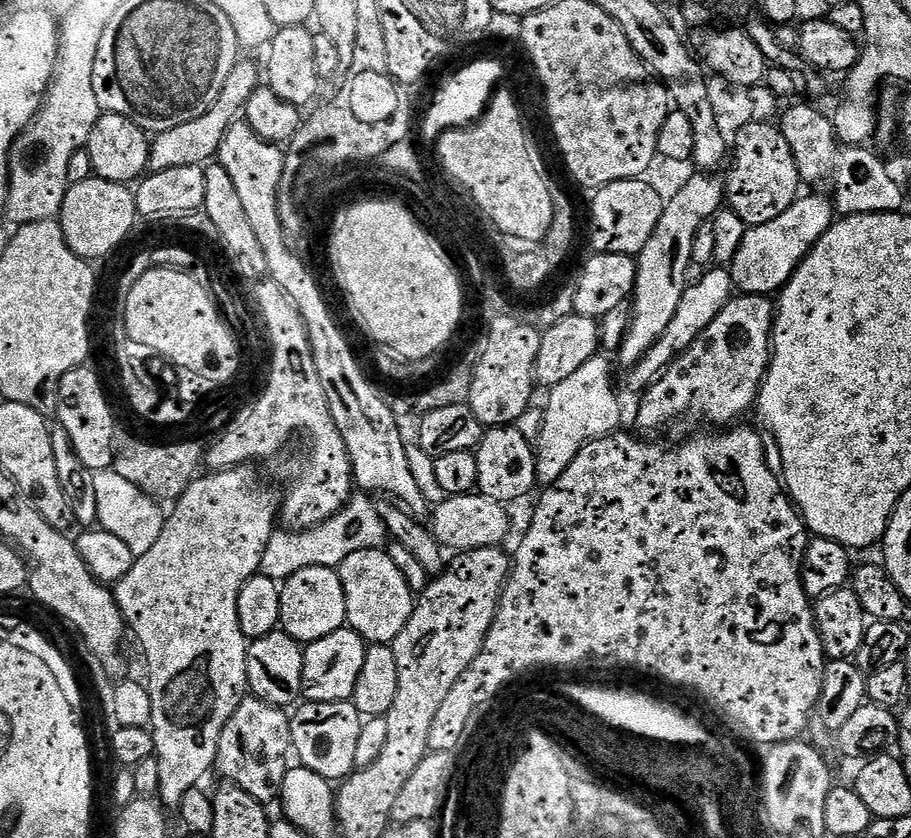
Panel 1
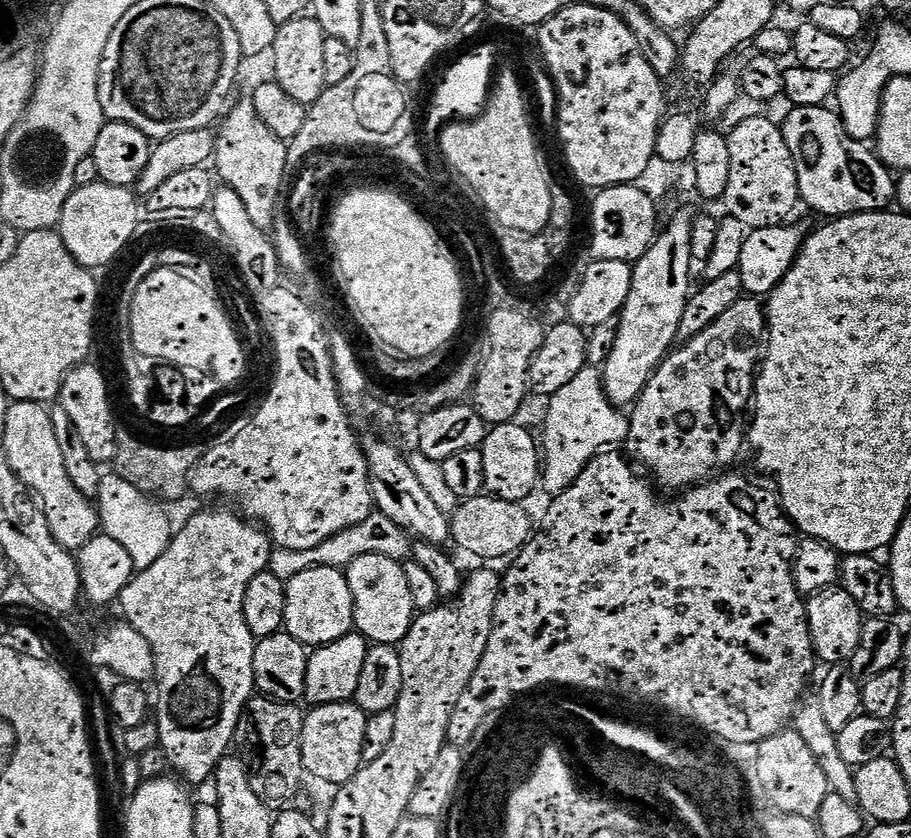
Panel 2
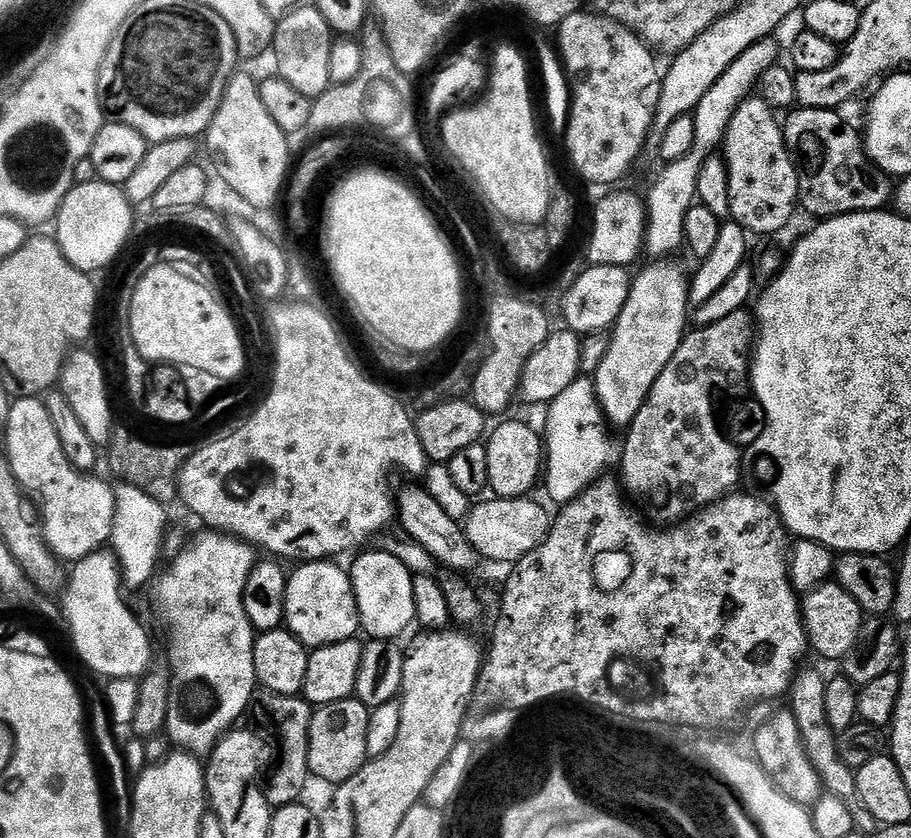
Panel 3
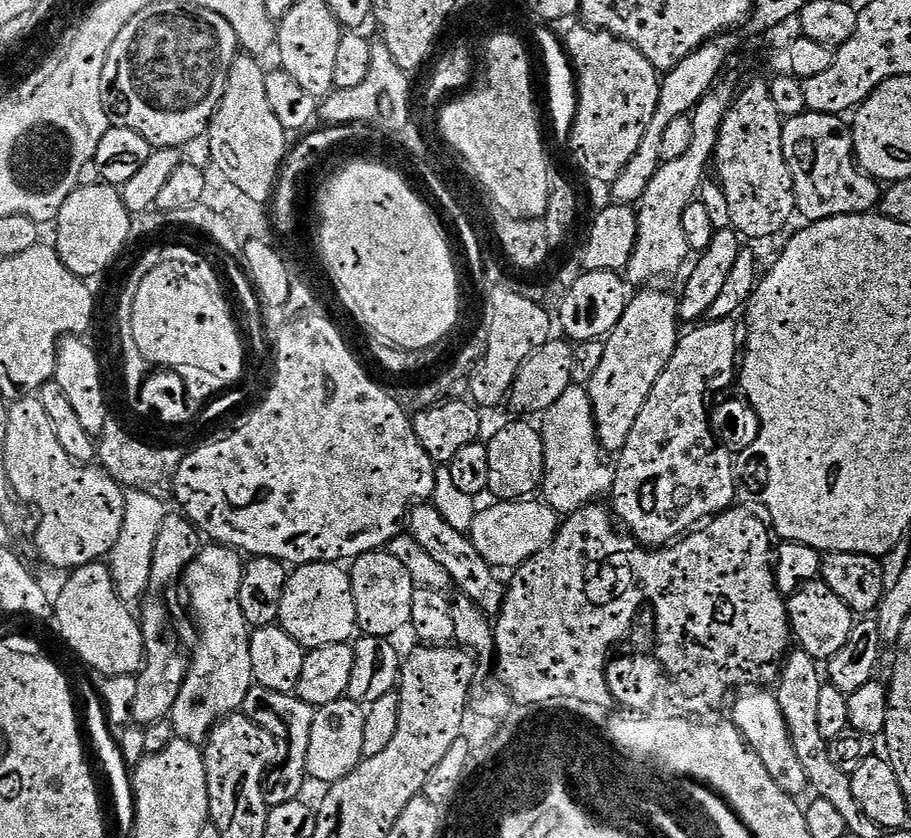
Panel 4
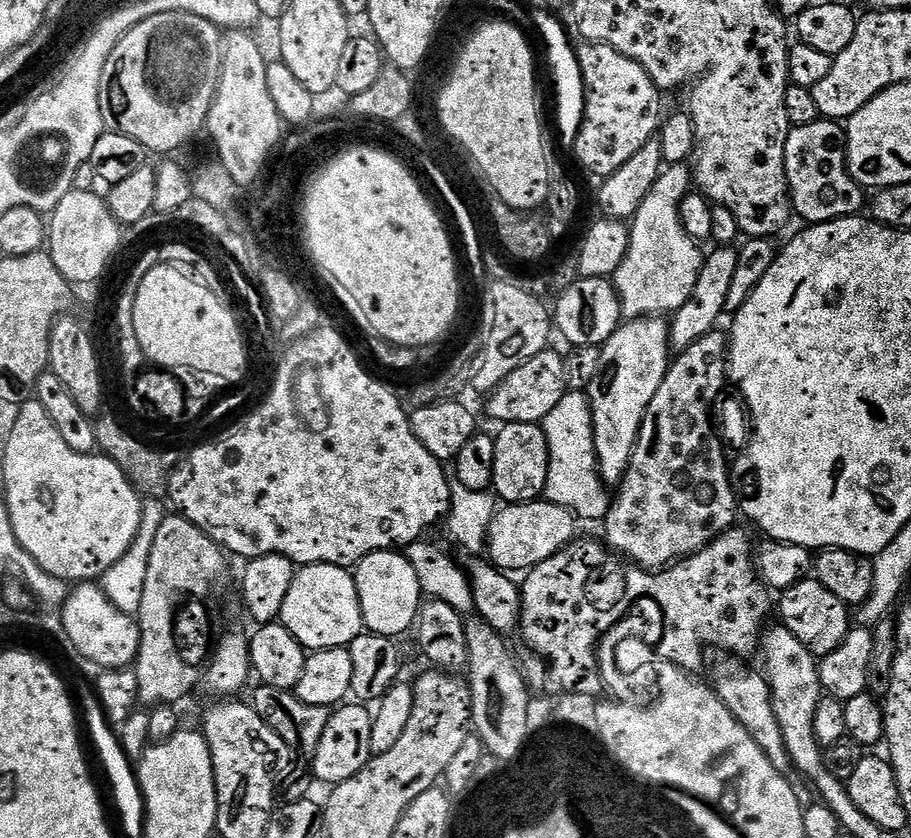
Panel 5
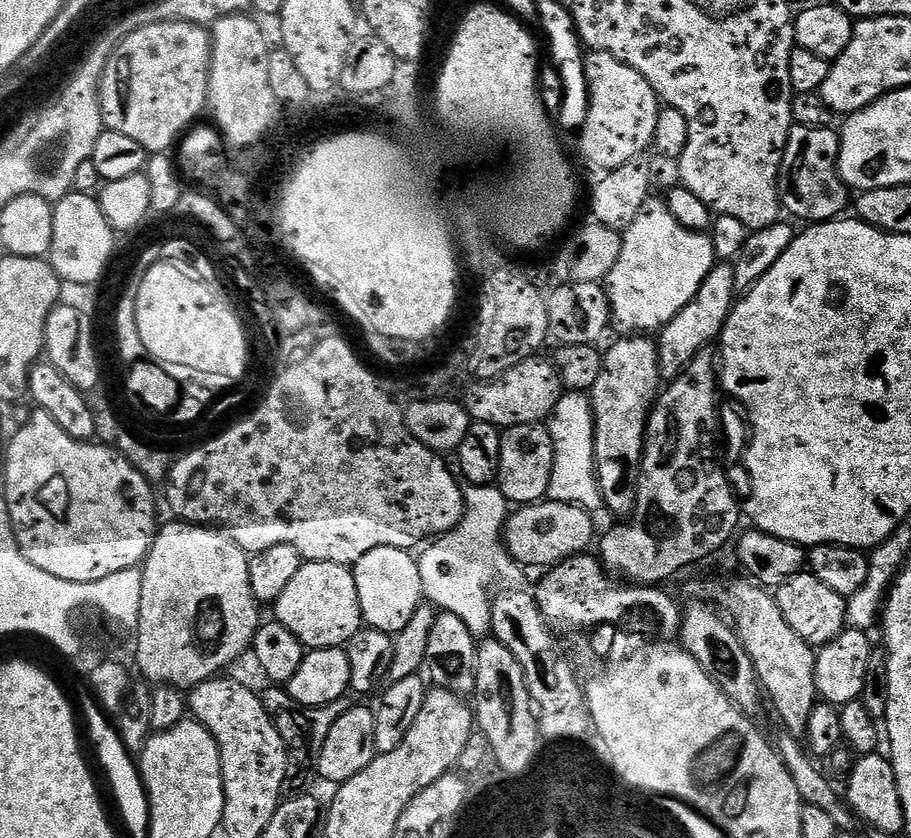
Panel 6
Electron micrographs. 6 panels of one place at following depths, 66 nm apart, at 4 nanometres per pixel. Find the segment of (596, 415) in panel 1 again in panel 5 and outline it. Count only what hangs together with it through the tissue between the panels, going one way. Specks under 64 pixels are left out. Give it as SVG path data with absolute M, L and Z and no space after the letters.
M569 390L562 402L558 402L558 406L546 414L542 427L550 450L550 466L546 474L543 499L568 508L581 521L603 521L610 511L610 492L600 478L600 467L594 450L592 403L587 395L583 391Z

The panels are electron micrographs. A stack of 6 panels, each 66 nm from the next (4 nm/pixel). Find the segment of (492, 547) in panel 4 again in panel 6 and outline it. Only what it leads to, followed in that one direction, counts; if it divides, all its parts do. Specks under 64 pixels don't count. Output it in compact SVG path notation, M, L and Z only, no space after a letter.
M543 499L539 504L517 507L504 524L504 547L517 565L547 570L571 556L579 556L592 540L593 517L584 508Z

